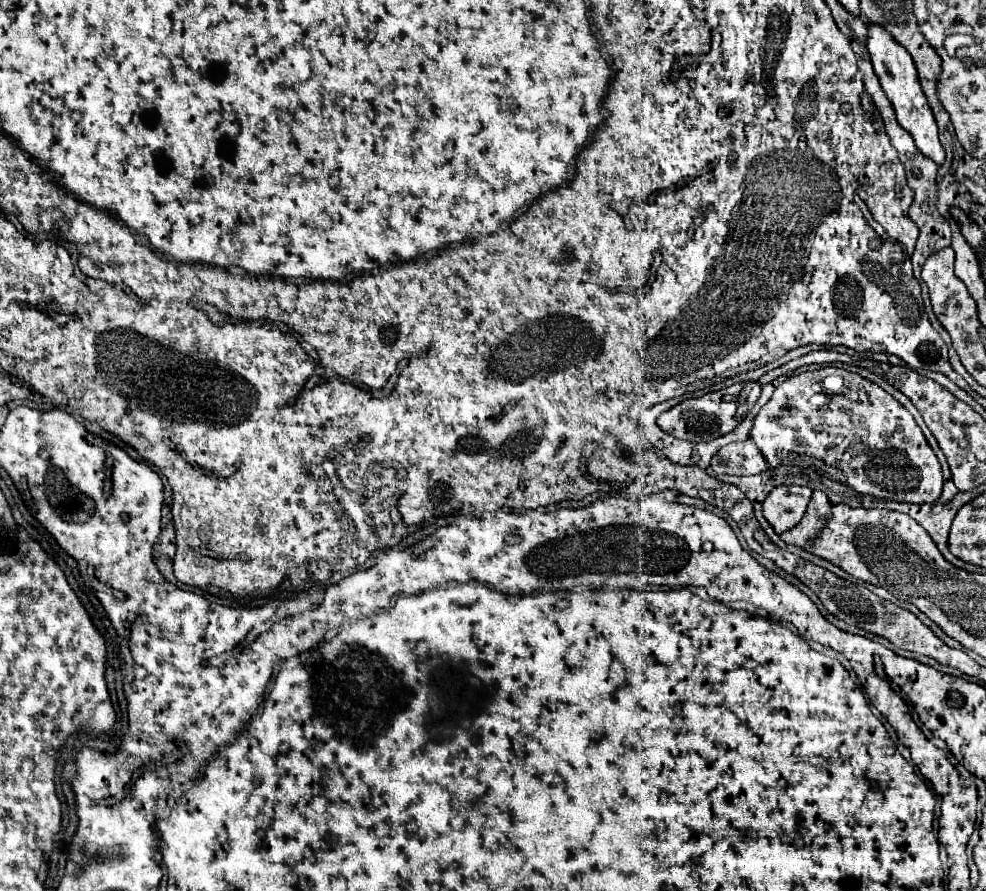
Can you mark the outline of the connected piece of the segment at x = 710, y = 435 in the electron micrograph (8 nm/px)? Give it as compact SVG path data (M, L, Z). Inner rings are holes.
M790 361L778 369L772 369L768 371L758 383L754 381L748 381L748 383L734 383L726 389L720 389L720 391L714 391L714 393L708 393L704 397L696 397L696 399L684 399L682 403L678 403L676 407L672 407L670 411L664 411L660 417L658 417L658 425L662 431L678 437L678 439L686 439L686 441L692 441L692 443L698 443L698 441L712 441L716 437L722 437L722 435L728 435L732 433L742 421L744 417L748 415L748 411L756 405L758 397L760 397L760 391L762 391L762 385L774 381L776 377L780 375L786 375L790 373L792 369L796 369L798 363Z

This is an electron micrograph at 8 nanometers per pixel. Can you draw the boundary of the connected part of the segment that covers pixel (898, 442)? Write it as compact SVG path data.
M824 367L788 377L754 419L752 435L744 443L730 443L712 457L716 475L756 475L776 467L810 467L860 495L904 503L934 503L942 493L940 463L912 415L884 389L846 369Z

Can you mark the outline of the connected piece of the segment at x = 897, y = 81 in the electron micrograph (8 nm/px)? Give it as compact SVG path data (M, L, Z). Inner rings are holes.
M876 23L866 25L866 47L868 47L868 53L872 57L872 65L874 65L874 71L876 71L878 79L880 79L880 85L882 85L884 93L888 95L894 111L896 111L900 127L906 129L912 135L912 139L916 143L916 149L922 155L930 157L936 165L942 165L944 157L946 157L944 147L938 139L936 121L934 121L934 115L928 107L926 95L920 89L918 73L916 73L916 67L912 63L910 53L900 43L896 43L894 37L882 25L876 25Z

